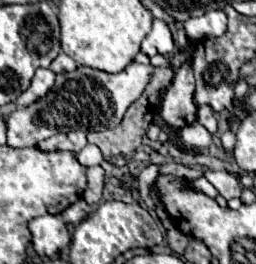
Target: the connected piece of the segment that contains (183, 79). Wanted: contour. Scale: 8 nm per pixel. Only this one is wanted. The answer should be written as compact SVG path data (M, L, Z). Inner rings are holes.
M182 64L174 70L172 84L166 88L162 96L160 116L172 128L184 128L196 122L194 74L190 64Z

